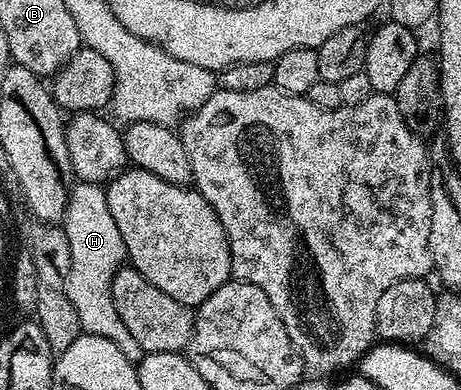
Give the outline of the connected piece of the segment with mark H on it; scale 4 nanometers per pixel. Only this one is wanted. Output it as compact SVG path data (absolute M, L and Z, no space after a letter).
M77 181L70 186L63 226L71 245L71 269L65 276L65 288L67 297L71 297L71 305L75 305L75 313L79 313L82 332L105 337L113 341L127 358L140 360L143 352L139 341L127 333L127 325L123 325L111 297L111 281L126 262L127 256L123 237L119 237L119 228L115 226L115 217L111 217L111 209L107 209L102 184Z

